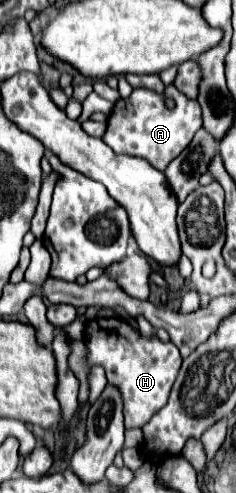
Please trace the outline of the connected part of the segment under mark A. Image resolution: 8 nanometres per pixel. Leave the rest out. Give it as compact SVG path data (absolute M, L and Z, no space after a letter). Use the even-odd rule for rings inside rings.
M166 86L164 94L152 92L148 88L136 88L128 98L120 98L108 116L108 128L102 140L116 152L148 160L156 170L166 170L166 166L180 156L180 152L192 142L194 134L202 128L200 106L190 100L174 86ZM166 98L174 100L174 108L166 106Z

